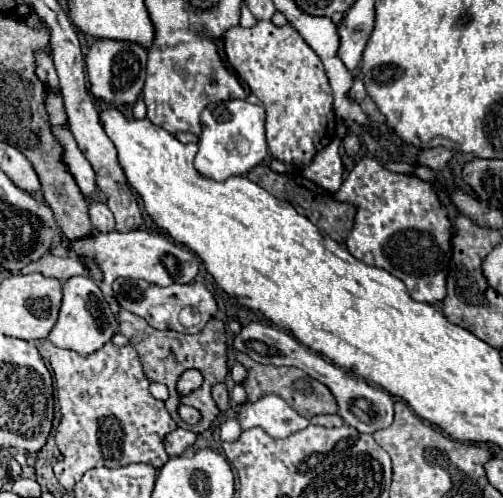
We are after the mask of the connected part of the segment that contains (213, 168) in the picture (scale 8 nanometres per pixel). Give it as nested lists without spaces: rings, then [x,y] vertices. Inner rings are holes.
[[[228,99],[220,103],[210,103],[202,111],[202,133],[200,133],[200,149],[194,159],[196,169],[216,181],[224,181],[232,175],[244,175],[252,167],[260,165],[268,155],[268,145],[264,137],[264,107],[252,105],[244,99]]]

